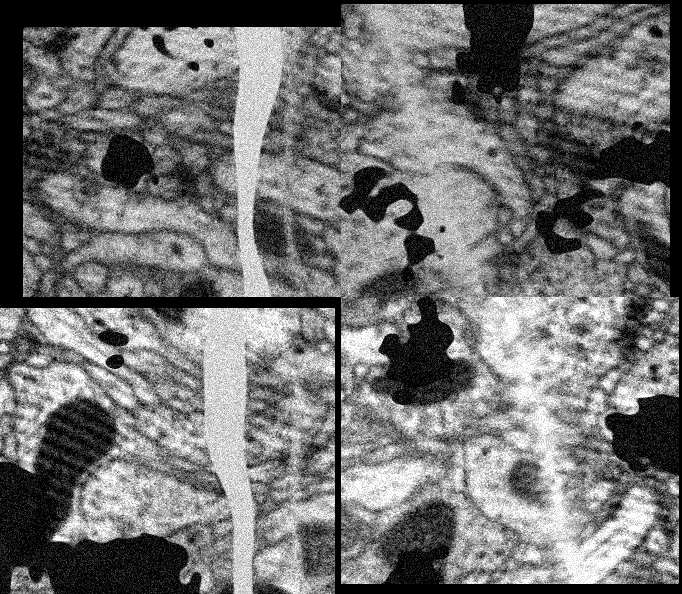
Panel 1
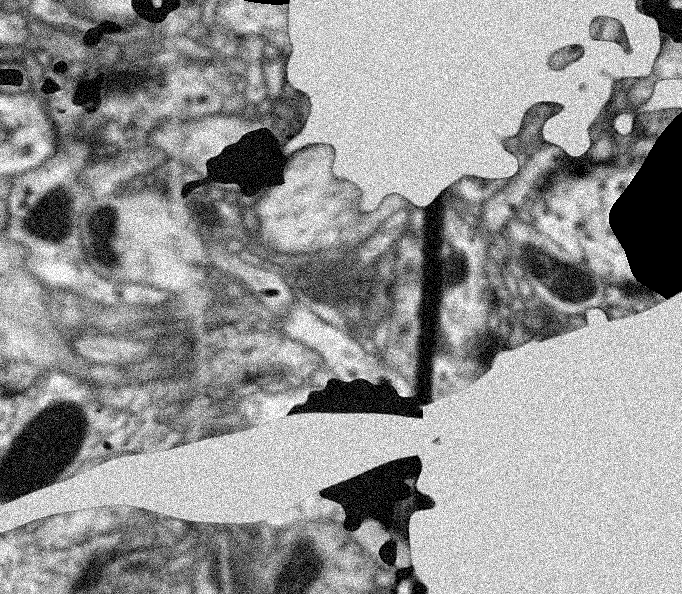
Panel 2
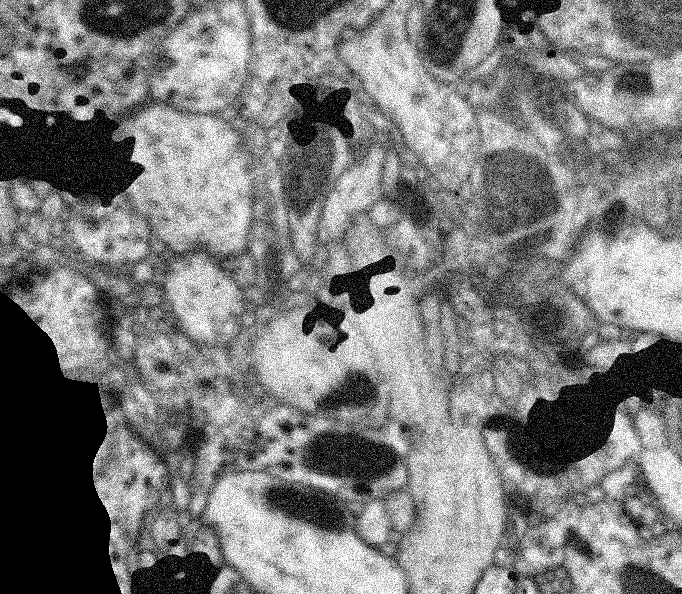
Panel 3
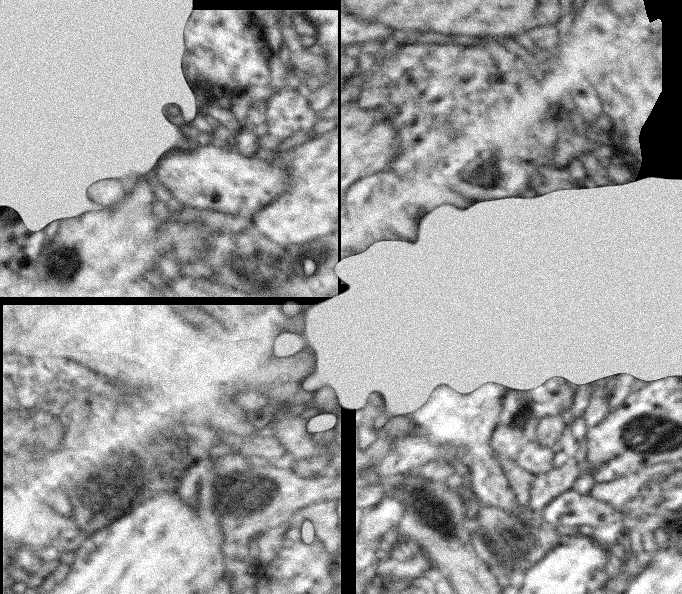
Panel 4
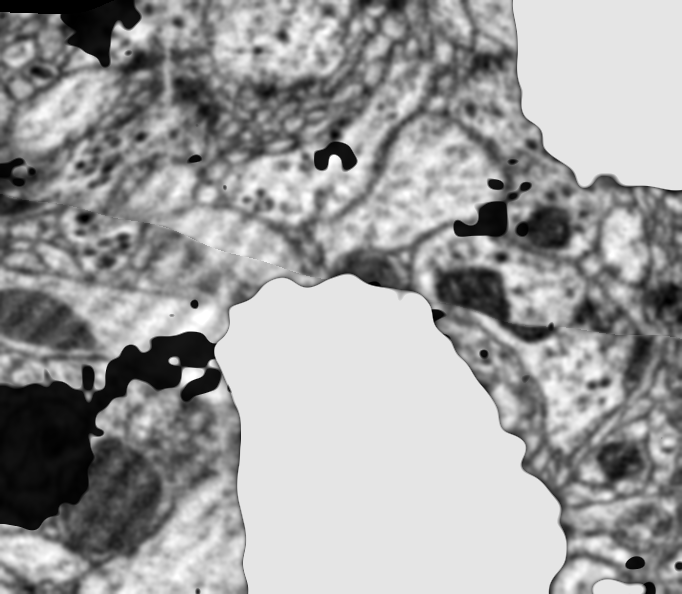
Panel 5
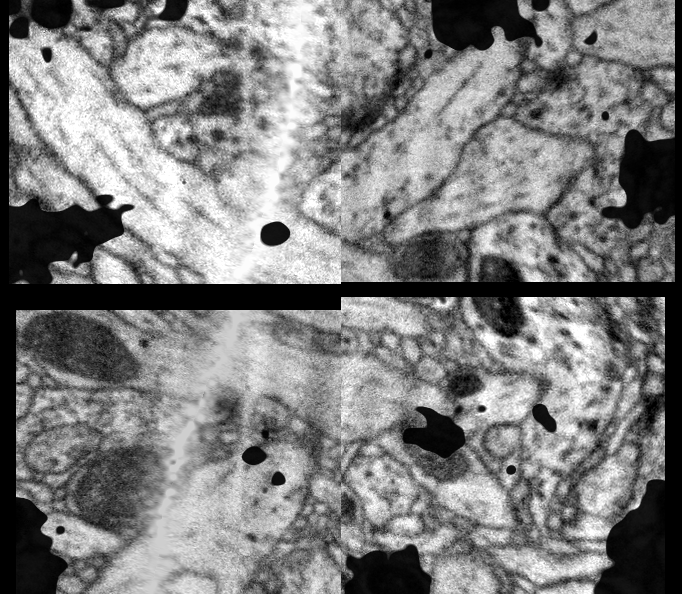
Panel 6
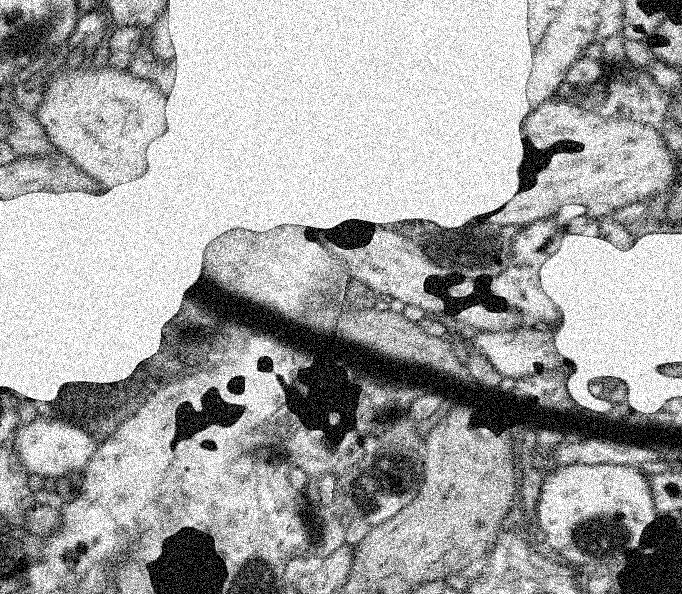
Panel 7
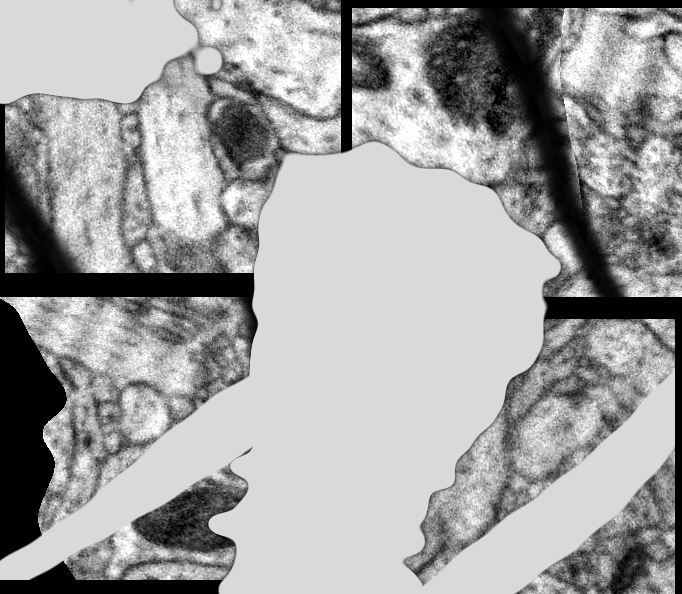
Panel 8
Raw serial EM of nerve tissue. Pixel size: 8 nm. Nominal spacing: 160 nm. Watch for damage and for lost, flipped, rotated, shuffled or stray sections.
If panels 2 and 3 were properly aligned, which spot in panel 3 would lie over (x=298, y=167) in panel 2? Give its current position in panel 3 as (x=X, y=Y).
(x=195, y=251)

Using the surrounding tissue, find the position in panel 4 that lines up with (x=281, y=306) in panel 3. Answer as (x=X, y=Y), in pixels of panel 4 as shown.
(x=167, y=234)

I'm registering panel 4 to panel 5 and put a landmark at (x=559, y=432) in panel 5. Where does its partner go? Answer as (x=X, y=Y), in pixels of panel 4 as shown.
(x=582, y=402)

